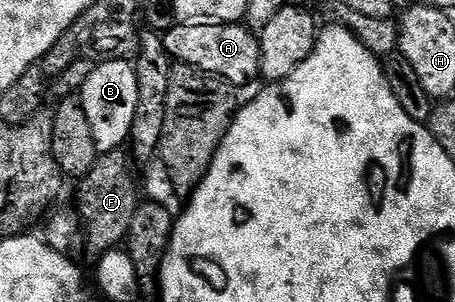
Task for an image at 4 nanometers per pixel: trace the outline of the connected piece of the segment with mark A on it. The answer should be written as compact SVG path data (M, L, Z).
M244 22L235 23L183 23L164 32L166 51L173 61L186 63L200 71L206 71L217 79L232 83L242 89L261 74L261 41L245 28Z

